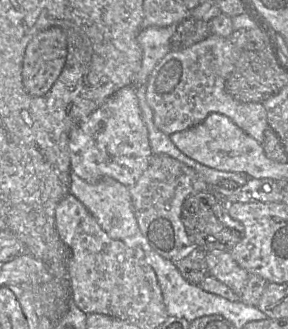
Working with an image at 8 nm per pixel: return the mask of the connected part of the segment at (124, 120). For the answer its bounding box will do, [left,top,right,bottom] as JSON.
[69,85,153,187]

